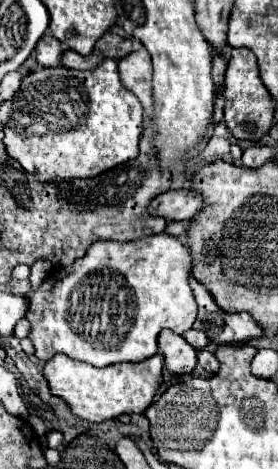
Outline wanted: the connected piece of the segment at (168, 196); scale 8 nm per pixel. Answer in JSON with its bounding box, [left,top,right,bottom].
[151,189,203,221]

